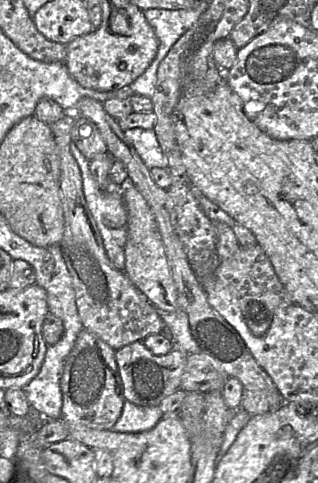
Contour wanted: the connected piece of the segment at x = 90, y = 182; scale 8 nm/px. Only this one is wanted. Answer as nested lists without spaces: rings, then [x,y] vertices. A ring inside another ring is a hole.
[[[73,142],[70,150],[81,172],[87,207],[100,231],[106,255],[116,268],[115,258],[124,251],[127,239],[127,211],[123,191],[134,184],[128,177],[120,185],[120,192],[101,192],[91,174],[89,160]]]

